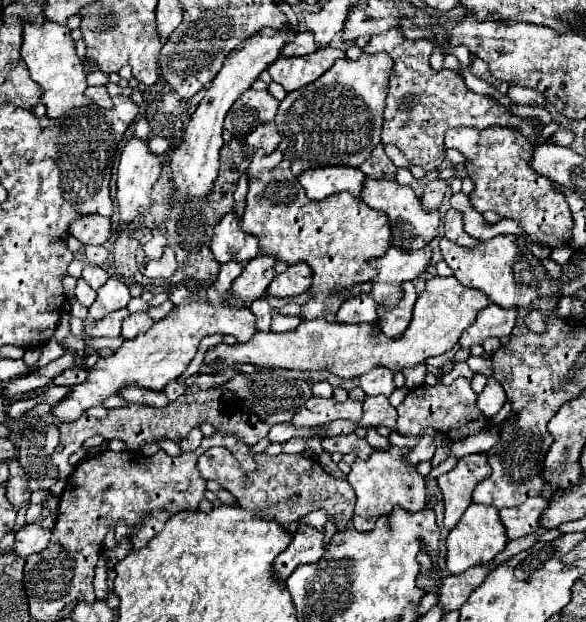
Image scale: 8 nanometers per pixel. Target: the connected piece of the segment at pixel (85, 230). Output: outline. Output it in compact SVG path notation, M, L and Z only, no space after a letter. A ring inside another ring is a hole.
M85 215L71 225L71 235L83 245L103 245L111 233L111 221L101 215Z

